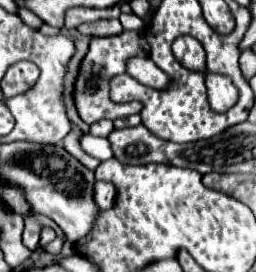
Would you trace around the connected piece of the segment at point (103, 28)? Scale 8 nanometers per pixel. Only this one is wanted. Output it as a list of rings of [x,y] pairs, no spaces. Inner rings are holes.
[[[98,20],[98,22],[80,24],[78,32],[88,36],[113,36],[122,32],[122,24],[118,20]]]

